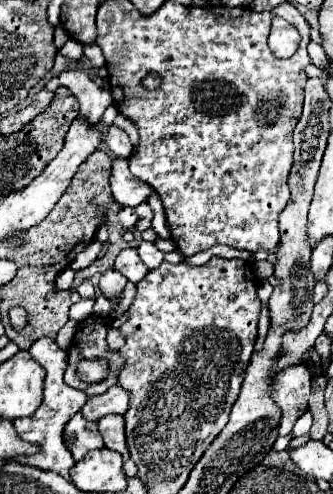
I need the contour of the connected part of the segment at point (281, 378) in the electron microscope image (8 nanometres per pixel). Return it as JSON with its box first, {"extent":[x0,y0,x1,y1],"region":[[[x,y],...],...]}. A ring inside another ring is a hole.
{"extent":[270,362,310,436],"region":[[[300,362],[284,372],[278,372],[272,380],[270,398],[282,410],[278,424],[278,436],[288,436],[294,422],[308,410],[310,382],[308,382],[308,364]]]}

